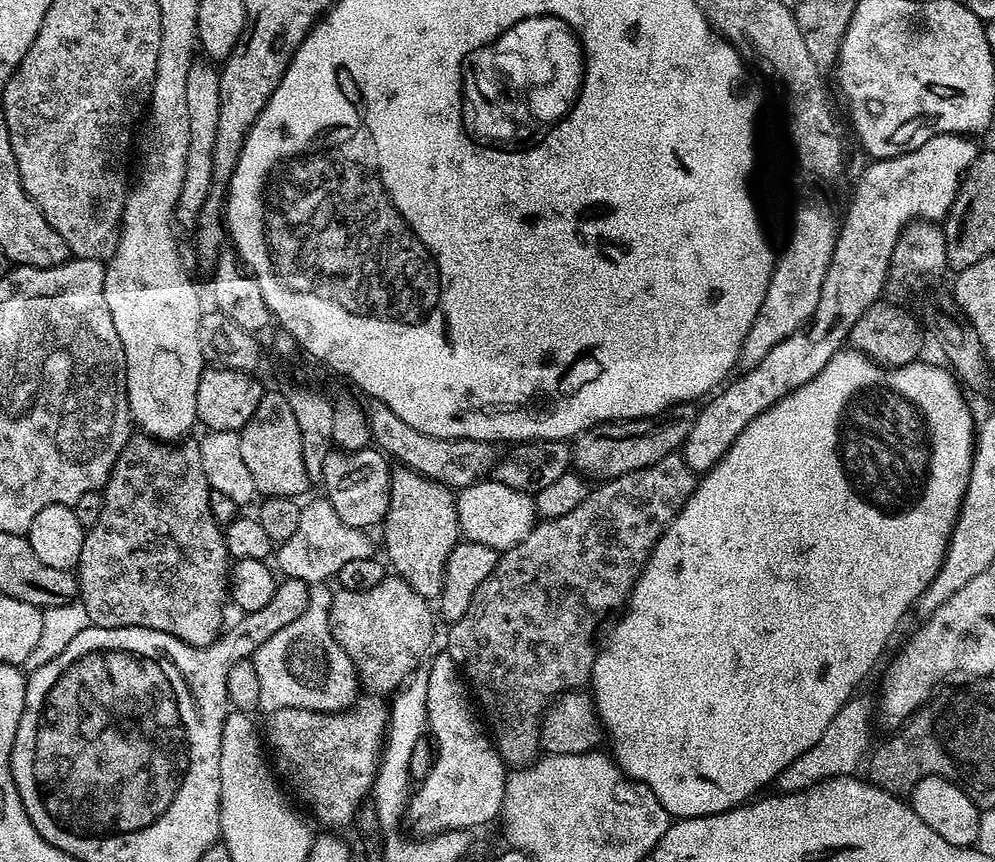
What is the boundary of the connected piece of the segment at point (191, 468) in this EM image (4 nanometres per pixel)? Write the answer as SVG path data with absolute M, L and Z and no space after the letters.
M133 434L128 439L122 454L114 464L110 478L104 483L102 514L98 518L98 522L94 522L94 526L85 531L82 554L74 569L76 579L80 582L78 600L79 603L86 606L89 625L97 628L149 628L150 630L158 630L162 634L170 634L195 648L210 646L220 637L226 624L224 621L224 600L226 604L226 581L230 576L230 557L224 541L224 528L218 522L214 522L214 514L210 510L210 494L212 492L206 478L206 470L202 470L200 445L195 439L185 439L179 446L153 440L152 437L143 434Z

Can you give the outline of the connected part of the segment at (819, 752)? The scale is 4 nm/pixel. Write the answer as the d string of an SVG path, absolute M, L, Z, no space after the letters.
M861 694L853 695L851 700L847 700L838 714L826 726L826 731L806 754L794 758L785 772L778 777L778 786L780 792L797 792L803 788L814 786L820 780L829 780L835 776L846 776L855 773L856 767L861 767L866 753L869 751L872 740L872 728L868 725L868 719L873 719L874 704L867 700Z

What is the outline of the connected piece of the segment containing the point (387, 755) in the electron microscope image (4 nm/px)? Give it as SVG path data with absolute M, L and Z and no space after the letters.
M421 666L412 673L410 679L391 697L390 719L386 729L386 743L380 757L380 771L376 773L376 781L372 783L371 803L376 803L376 816L381 829L385 833L392 832L405 815L410 799L410 758L414 754L414 746L425 735L428 715L426 714L426 678L427 667Z

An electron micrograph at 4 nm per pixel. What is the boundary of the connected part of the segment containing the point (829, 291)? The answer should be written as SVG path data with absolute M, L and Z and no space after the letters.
M938 134L930 138L930 142L922 142L922 146L914 150L885 160L868 162L856 180L856 189L853 190L852 201L848 204L848 213L842 216L842 223L836 233L836 245L832 251L832 265L826 270L822 294L818 298L818 306L812 319L797 332L790 334L790 338L778 342L778 346L774 346L774 350L770 350L770 354L766 354L766 358L762 358L758 366L747 369L740 374L744 376L738 377L736 381L733 379L725 383L707 401L709 404L697 411L690 434L682 445L686 466L690 466L697 474L710 471L728 453L738 434L742 434L742 430L746 430L746 426L750 426L750 422L758 418L758 414L770 410L770 406L786 398L786 394L798 390L798 386L806 386L806 382L810 382L810 378L814 378L814 374L818 374L818 370L822 370L822 366L826 366L826 362L830 362L830 358L834 358L834 354L845 347L854 322L858 322L865 310L881 299L880 291L883 290L884 284L889 283L888 269L892 266L894 246L905 226L919 219L940 222L948 215L960 189L960 181L978 155L978 147L976 148L972 140L975 139L964 134Z

